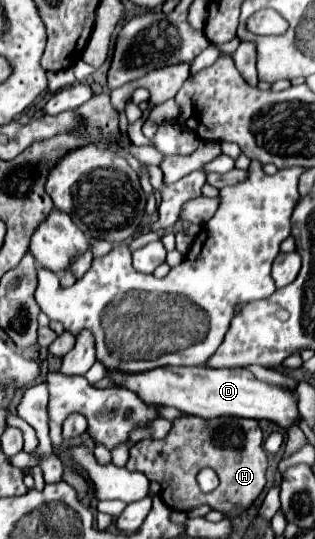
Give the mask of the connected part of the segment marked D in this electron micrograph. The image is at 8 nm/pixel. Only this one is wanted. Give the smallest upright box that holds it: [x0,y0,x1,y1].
[111,366,299,430]

